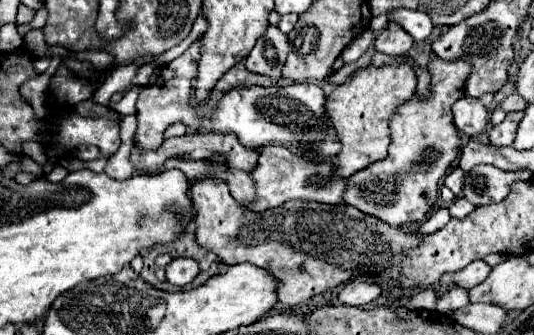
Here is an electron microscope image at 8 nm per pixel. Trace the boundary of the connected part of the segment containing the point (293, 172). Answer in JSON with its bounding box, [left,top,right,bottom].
[251,146,349,212]

